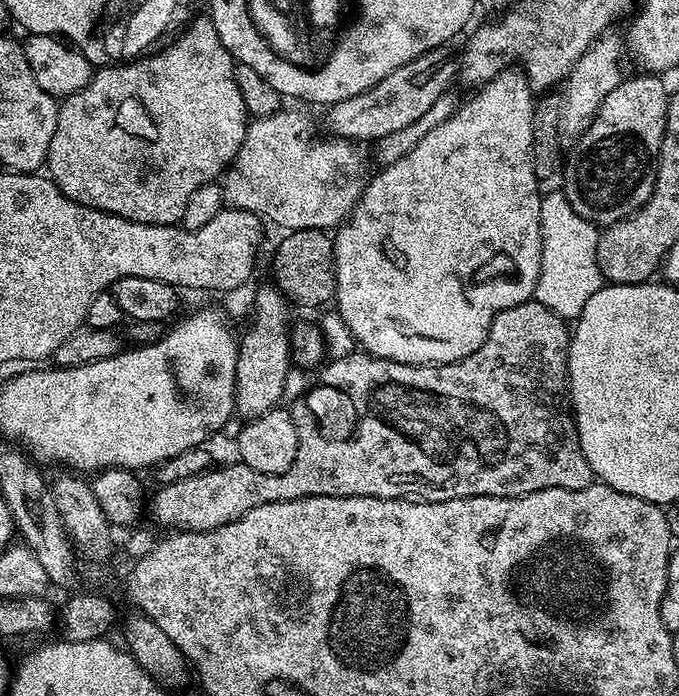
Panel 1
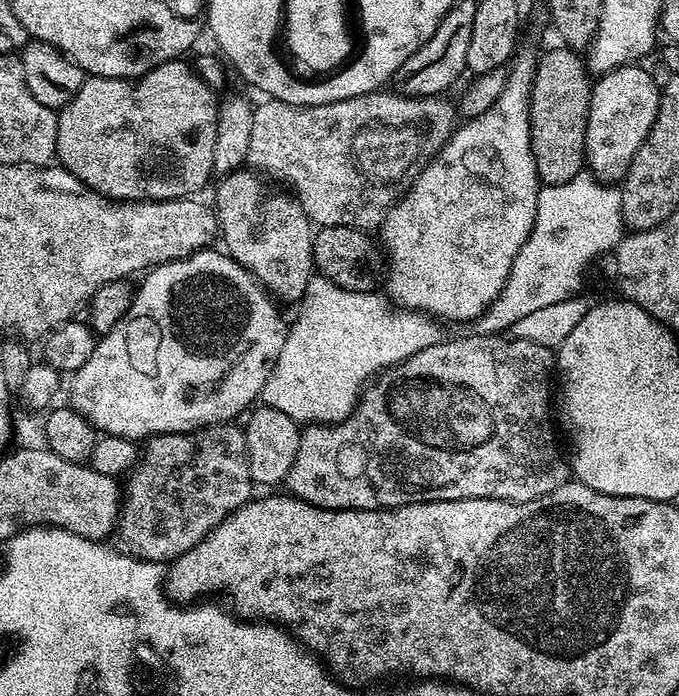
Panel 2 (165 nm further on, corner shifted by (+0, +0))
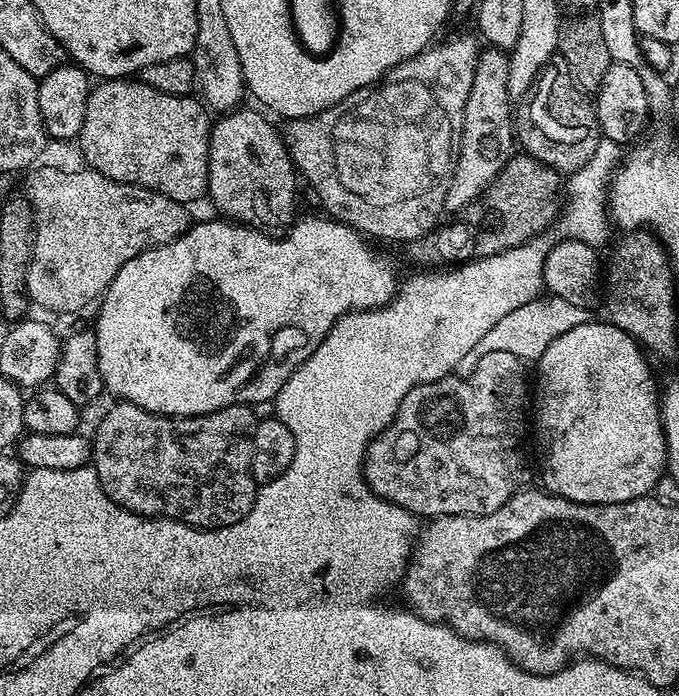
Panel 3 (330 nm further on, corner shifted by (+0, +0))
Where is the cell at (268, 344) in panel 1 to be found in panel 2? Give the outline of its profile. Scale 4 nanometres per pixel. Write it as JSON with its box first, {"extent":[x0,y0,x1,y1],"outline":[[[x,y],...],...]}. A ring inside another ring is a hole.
{"extent":[214,170,315,301],"outline":[[[252,170],[232,172],[219,182],[214,211],[227,255],[238,261],[277,301],[301,300],[314,275],[315,246],[314,225],[300,201],[291,191],[273,186]]]}

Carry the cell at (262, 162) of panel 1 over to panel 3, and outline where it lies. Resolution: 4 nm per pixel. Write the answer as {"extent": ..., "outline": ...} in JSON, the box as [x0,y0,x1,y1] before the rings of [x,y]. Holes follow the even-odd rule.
{"extent":[282,32,482,242],"outline":[[[460,32],[445,44],[433,43],[417,56],[391,68],[384,79],[369,88],[358,90],[304,120],[287,121],[288,129],[283,129],[282,135],[288,157],[297,173],[303,179],[305,176],[306,184],[318,190],[320,208],[331,219],[349,224],[373,241],[409,242],[422,238],[441,223],[452,165],[458,162],[460,153],[470,82],[474,82],[474,66],[478,66],[482,51],[477,37],[473,36]]]}

